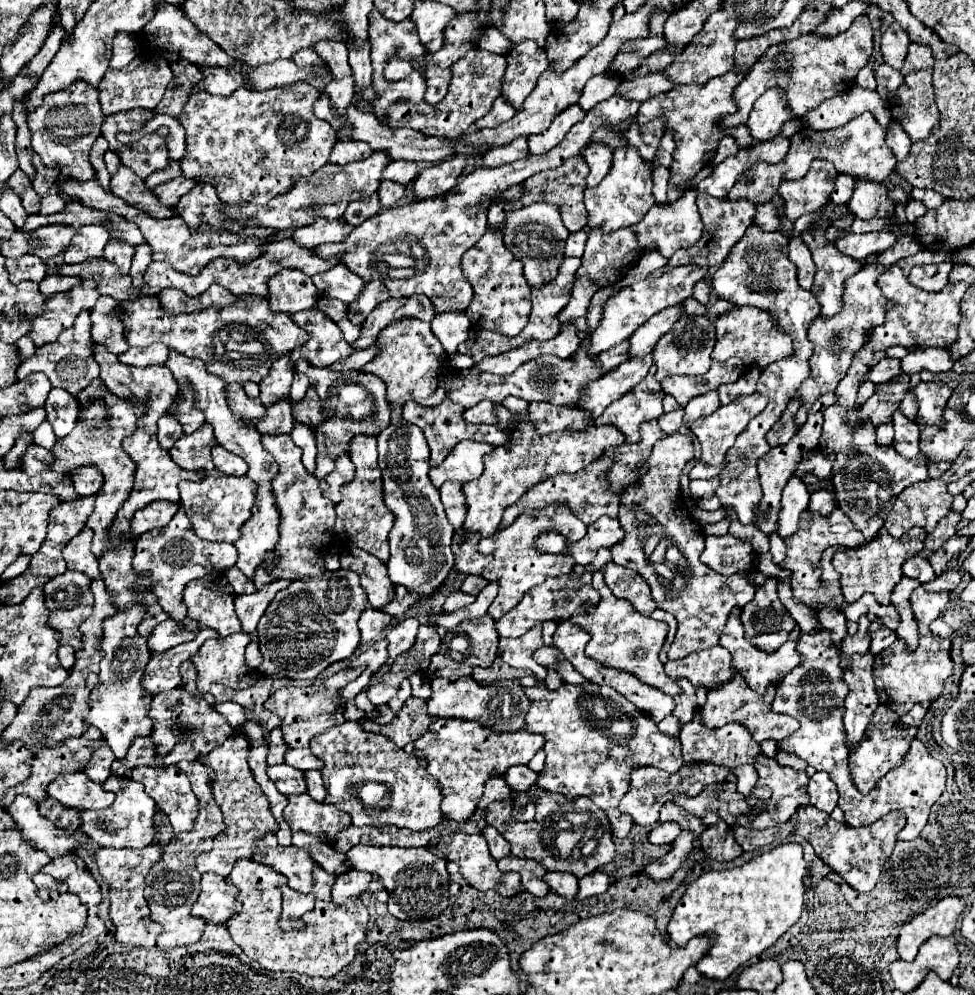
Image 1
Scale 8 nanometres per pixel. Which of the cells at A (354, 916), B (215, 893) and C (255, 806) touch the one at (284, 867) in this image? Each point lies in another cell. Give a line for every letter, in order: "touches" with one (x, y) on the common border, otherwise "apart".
A: touches (273, 870)
B: apart
C: touches (258, 840)

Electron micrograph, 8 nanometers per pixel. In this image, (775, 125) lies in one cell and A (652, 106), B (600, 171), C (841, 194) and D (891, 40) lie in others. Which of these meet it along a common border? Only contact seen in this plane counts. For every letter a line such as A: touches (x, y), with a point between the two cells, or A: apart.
A: touches (749, 130)
B: apart
C: apart
D: apart

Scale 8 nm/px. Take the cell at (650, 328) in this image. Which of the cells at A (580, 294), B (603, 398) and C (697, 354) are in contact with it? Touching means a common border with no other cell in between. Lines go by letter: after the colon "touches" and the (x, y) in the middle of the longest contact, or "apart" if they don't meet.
A: apart
B: touches (640, 356)
C: touches (667, 332)

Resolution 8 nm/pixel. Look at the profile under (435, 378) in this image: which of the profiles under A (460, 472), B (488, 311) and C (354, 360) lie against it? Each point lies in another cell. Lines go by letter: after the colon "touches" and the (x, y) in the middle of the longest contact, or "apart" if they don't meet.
A: apart
B: apart
C: touches (371, 359)

